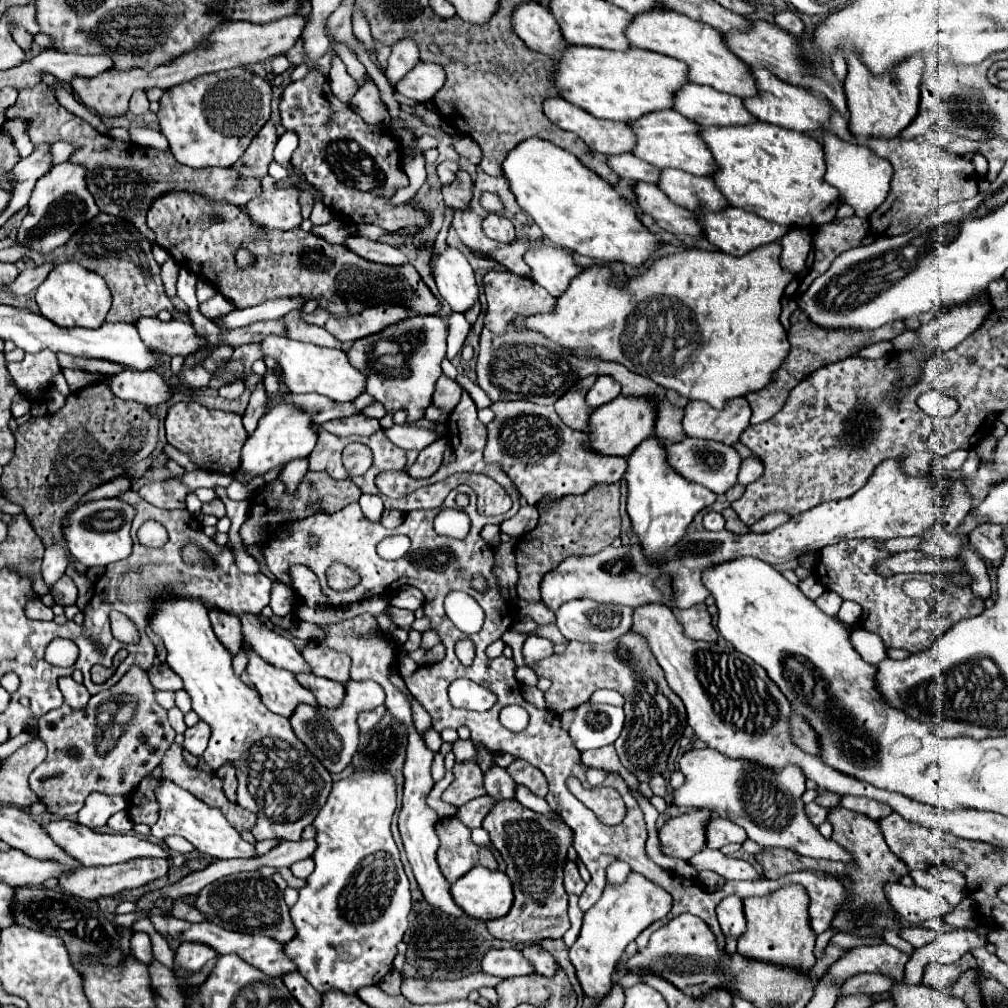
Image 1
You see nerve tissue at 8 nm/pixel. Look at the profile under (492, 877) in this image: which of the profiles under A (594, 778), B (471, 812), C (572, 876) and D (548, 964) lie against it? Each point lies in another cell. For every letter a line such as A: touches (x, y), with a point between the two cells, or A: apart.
A: apart
B: apart
C: apart
D: apart

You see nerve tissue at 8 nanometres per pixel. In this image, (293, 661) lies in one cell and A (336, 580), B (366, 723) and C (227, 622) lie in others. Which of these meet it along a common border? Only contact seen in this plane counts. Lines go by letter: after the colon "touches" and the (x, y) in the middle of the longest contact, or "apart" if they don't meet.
A: apart
B: apart
C: touches (240, 630)

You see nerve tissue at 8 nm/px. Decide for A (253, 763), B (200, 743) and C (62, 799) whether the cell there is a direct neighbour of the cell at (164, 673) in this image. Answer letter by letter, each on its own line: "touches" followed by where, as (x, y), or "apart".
A: touches (175, 672)
B: apart
C: touches (149, 680)

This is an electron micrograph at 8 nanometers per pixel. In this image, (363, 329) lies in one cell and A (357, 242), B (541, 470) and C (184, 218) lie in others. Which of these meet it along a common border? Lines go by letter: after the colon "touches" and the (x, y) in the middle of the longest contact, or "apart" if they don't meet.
A: apart
B: apart
C: touches (367, 307)

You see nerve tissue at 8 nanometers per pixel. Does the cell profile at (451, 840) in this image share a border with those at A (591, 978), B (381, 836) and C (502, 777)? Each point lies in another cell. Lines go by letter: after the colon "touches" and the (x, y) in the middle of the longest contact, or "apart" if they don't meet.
A: apart
B: apart
C: apart

